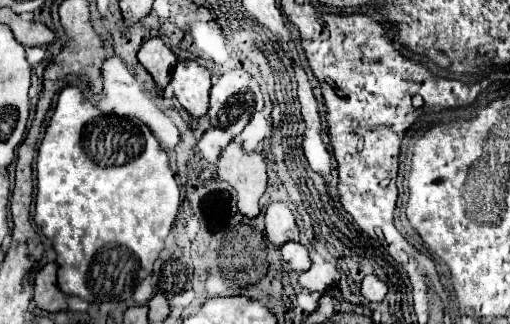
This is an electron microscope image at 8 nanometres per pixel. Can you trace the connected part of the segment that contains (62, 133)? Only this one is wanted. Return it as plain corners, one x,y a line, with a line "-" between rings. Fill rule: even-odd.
68,86
60,92
58,102
56,102
56,110
50,118
50,124
46,126
44,132
44,140
38,148
38,160
36,160
36,180
37,194
35,199
34,222
46,238
52,240
52,246
58,254
56,264
58,264
58,288
68,294
68,296
78,296
86,302
120,302
120,300
128,300
132,296
132,290
152,272
154,262
158,260
162,248
164,248
164,240
172,230
174,218
178,214
178,208
182,204
180,198
180,188
176,184
176,178
168,166
168,154
166,150
162,150
162,146
158,144
158,140
154,138
152,132
148,132
148,128
142,122
134,122
128,118
118,118
118,116
108,116
104,112
98,112
98,108
94,104
90,104
82,92
76,86

